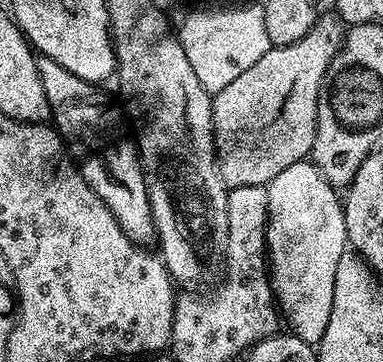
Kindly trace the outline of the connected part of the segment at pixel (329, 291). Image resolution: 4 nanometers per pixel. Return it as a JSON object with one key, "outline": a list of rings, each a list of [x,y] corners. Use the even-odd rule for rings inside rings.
{"outline":[[[304,159],[293,163],[293,167],[285,167],[281,175],[277,175],[267,186],[269,195],[269,207],[267,208],[267,260],[269,262],[269,276],[271,278],[271,292],[275,295],[275,303],[285,322],[286,328],[294,333],[297,339],[305,339],[305,343],[318,346],[320,339],[325,335],[325,327],[329,327],[329,311],[333,311],[333,279],[337,279],[337,263],[341,255],[348,252],[347,228],[345,227],[345,215],[343,214],[343,201],[340,194],[321,175],[321,171],[310,160]]]}

